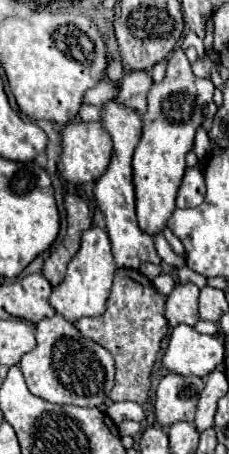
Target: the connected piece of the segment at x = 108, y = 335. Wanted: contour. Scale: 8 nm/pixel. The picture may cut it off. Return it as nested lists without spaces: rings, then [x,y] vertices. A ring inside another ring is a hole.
[[[119,268],[113,278],[113,288],[107,298],[107,310],[101,316],[93,318],[81,318],[75,322],[79,332],[93,342],[107,348],[117,366],[115,386],[109,392],[109,398],[113,402],[131,400],[137,404],[143,404],[149,396],[149,376],[151,368],[155,364],[155,358],[161,350],[161,340],[167,334],[167,320],[163,316],[165,310],[165,296],[161,296],[149,278],[145,278],[139,270]]]

